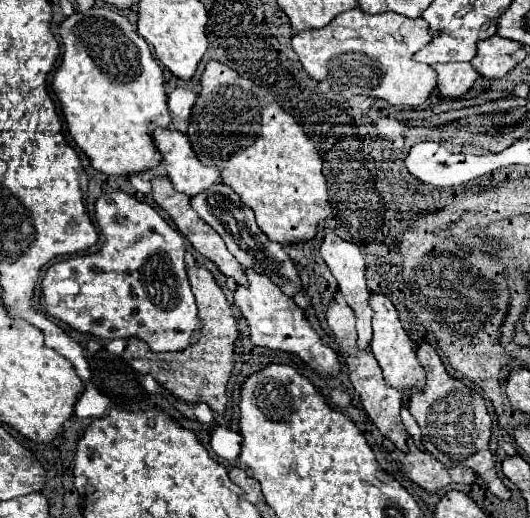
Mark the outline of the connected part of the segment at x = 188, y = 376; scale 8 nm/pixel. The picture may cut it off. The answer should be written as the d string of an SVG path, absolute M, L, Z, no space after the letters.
M194 264L188 268L190 286L198 304L198 320L200 320L200 334L198 340L192 342L186 350L180 352L152 352L148 344L144 344L140 338L132 336L128 338L128 346L122 354L122 358L140 374L150 374L158 384L162 384L166 390L170 390L176 398L196 404L206 402L214 412L224 414L226 408L226 382L232 372L234 364L234 342L238 338L238 328L234 320L234 312L216 284L210 270L206 270L200 264Z

